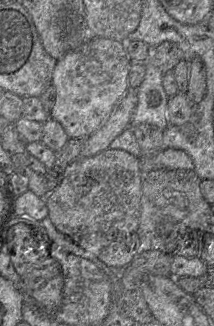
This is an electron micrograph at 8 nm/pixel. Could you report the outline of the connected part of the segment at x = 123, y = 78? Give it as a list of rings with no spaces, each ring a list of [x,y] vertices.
[[[91,37],[82,46],[68,50],[57,60],[52,74],[52,85],[55,88],[55,102],[49,111],[49,118],[59,122],[68,138],[87,138],[98,130],[107,120],[116,103],[129,89],[128,72],[130,59],[124,42],[110,38]]]

